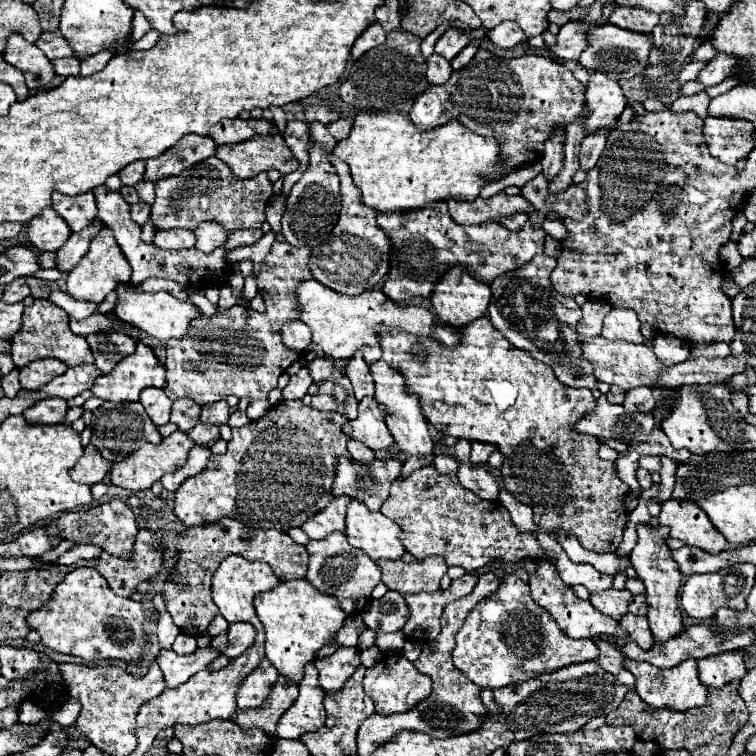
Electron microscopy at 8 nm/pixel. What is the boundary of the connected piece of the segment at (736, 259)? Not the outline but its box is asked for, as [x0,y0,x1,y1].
[719,240,744,271]

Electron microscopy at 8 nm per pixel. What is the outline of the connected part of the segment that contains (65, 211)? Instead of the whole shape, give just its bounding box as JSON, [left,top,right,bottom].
[53,193,97,231]

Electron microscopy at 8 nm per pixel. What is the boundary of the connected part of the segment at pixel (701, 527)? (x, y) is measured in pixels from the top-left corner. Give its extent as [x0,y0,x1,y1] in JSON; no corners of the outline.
[659,499,727,553]

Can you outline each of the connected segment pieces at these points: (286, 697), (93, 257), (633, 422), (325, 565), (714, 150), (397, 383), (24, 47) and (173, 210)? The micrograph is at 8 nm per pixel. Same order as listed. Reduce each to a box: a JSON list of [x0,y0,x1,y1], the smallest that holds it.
[[233,677,299,737],[67,229,131,305],[573,395,655,445],[305,533,381,615],[703,117,753,165],[371,359,433,459],[3,33,55,91],[151,157,273,231]]

